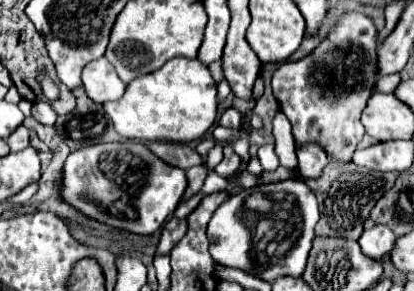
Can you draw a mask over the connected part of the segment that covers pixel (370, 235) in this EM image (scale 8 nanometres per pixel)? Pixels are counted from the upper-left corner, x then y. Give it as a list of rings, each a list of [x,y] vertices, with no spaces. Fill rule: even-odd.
[[[383,225],[365,229],[363,235],[359,237],[359,245],[361,245],[363,253],[369,255],[371,259],[381,259],[383,255],[387,255],[393,249],[393,243],[395,243],[393,231]]]

